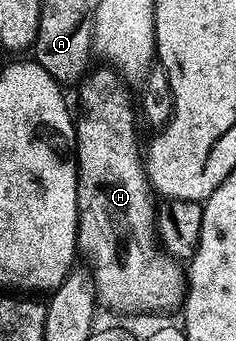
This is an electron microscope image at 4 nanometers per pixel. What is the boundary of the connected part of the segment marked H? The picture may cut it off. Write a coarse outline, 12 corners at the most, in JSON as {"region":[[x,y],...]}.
{"region":[[115,68],[77,84],[77,244],[102,307],[178,309],[137,104]]}

